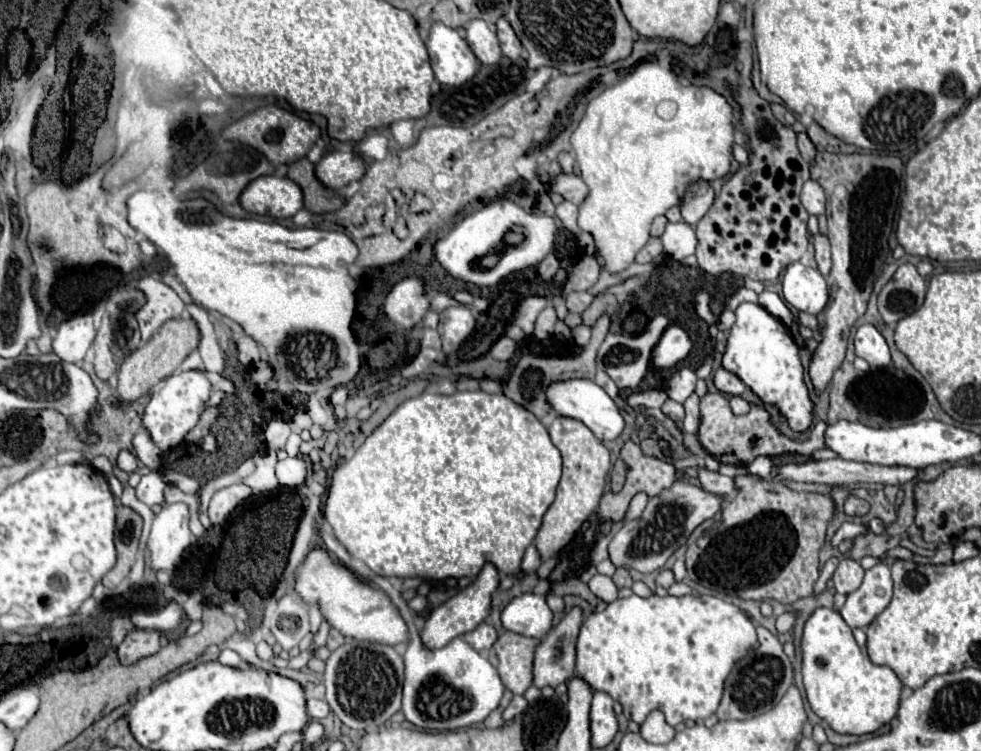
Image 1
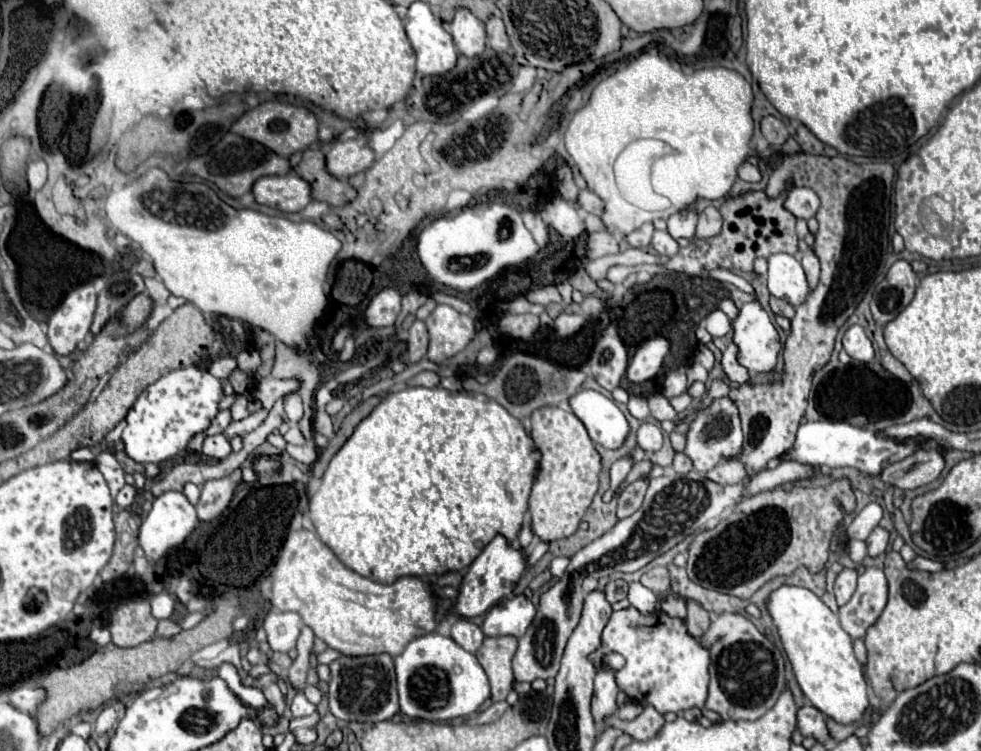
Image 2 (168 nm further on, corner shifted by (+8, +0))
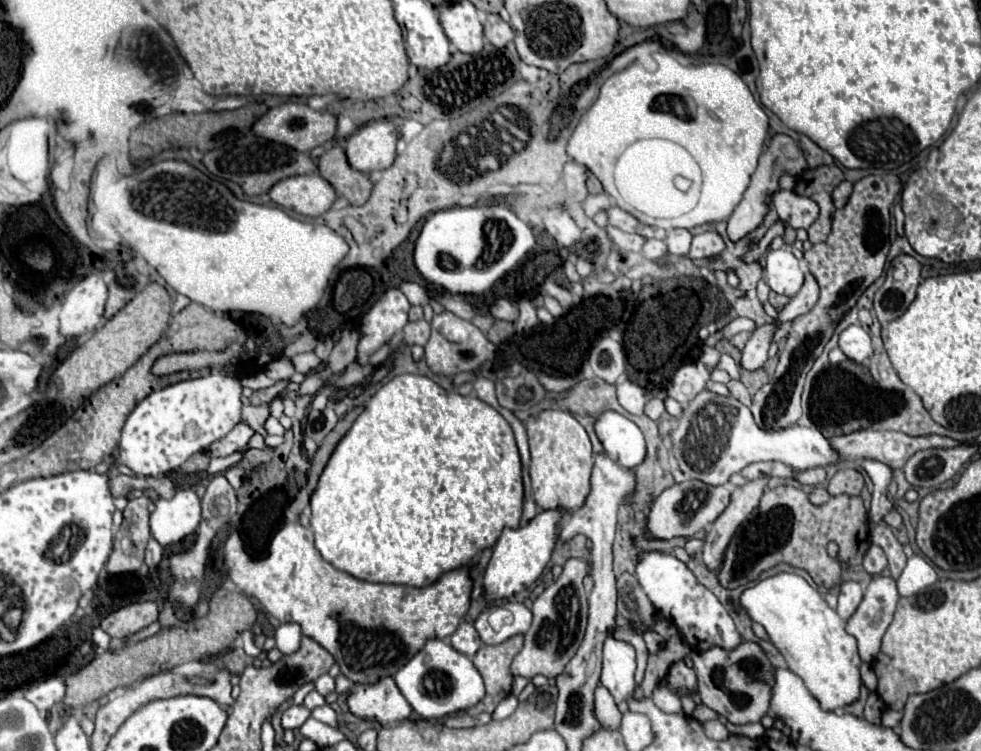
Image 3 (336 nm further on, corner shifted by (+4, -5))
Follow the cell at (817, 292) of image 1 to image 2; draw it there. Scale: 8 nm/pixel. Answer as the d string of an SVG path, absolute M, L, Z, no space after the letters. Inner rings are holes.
M776 253L768 259L768 291L798 307L798 303L804 303L810 295L810 287L804 275L804 269L800 261L796 261L792 255Z

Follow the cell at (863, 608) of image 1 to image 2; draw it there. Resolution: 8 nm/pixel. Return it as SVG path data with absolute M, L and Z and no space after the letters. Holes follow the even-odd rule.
M868 567L858 575L858 587L852 599L838 609L840 623L852 639L862 639L866 629L880 617L888 601L888 585L884 571Z

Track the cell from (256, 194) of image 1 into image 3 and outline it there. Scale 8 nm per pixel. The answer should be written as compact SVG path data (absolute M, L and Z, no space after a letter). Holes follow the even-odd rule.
M314 172L280 180L270 190L270 198L284 208L296 210L298 214L322 216L338 196L332 184Z

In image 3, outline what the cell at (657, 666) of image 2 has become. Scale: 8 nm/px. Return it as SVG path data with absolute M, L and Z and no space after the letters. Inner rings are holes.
M682 660L680 662L674 662L668 670L668 676L666 676L666 684L670 690L674 690L678 696L680 694L690 694L692 690L698 688L696 684L696 672L692 668L688 668Z

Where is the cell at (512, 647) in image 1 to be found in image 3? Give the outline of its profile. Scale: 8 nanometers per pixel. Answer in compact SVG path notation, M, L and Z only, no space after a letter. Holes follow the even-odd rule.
M522 634L508 638L498 646L482 646L474 654L474 666L484 678L486 696L466 712L470 716L478 716L480 712L492 712L500 700L504 700L512 692L512 672L510 662L522 650L524 638Z

